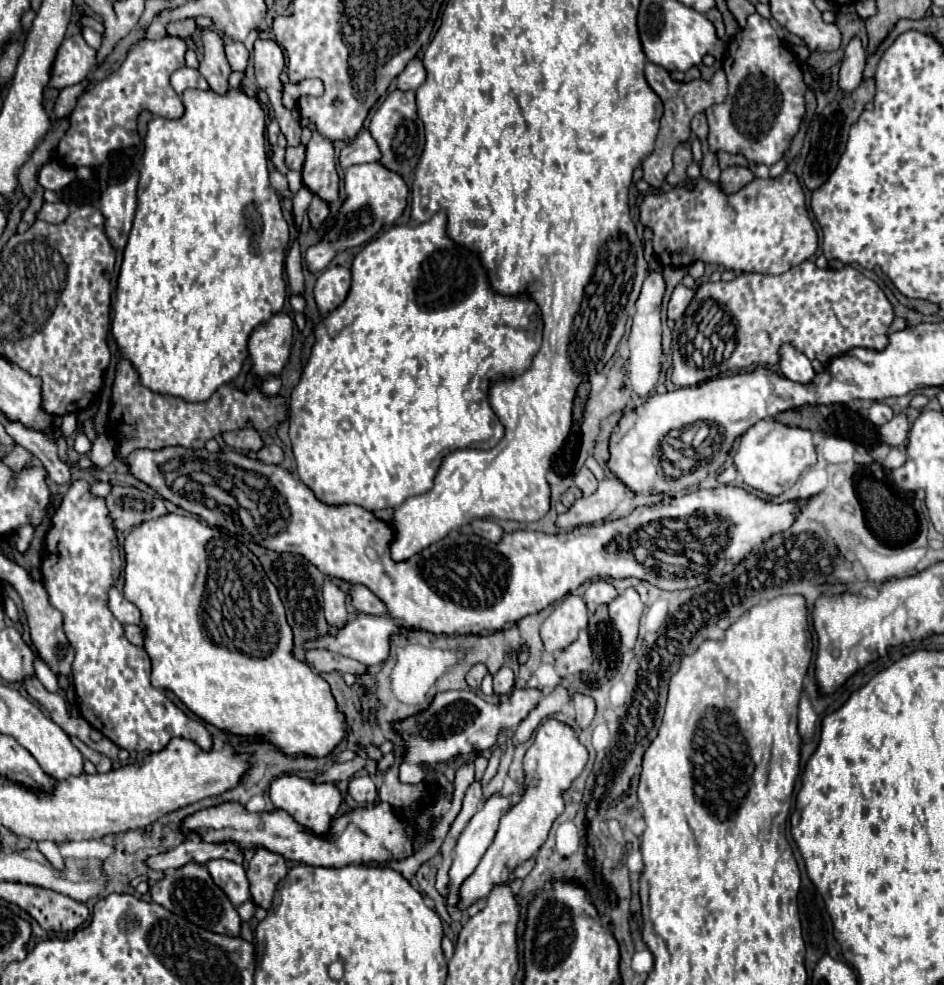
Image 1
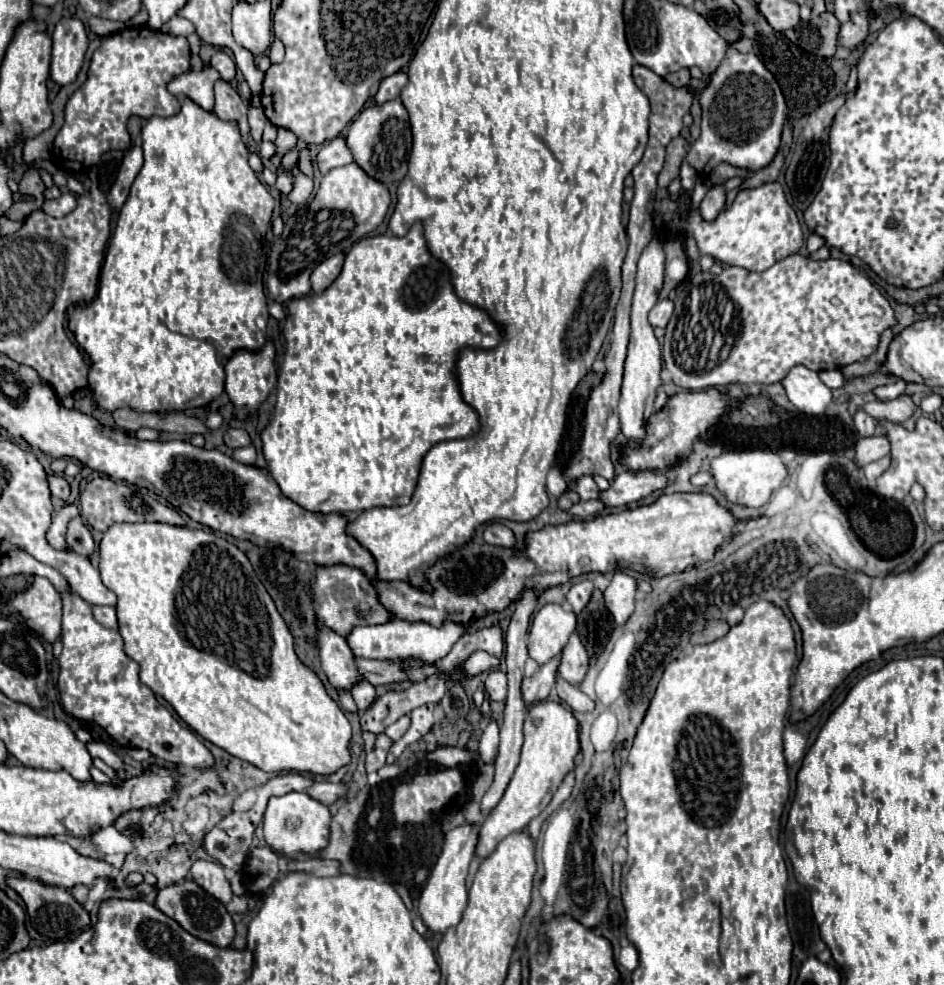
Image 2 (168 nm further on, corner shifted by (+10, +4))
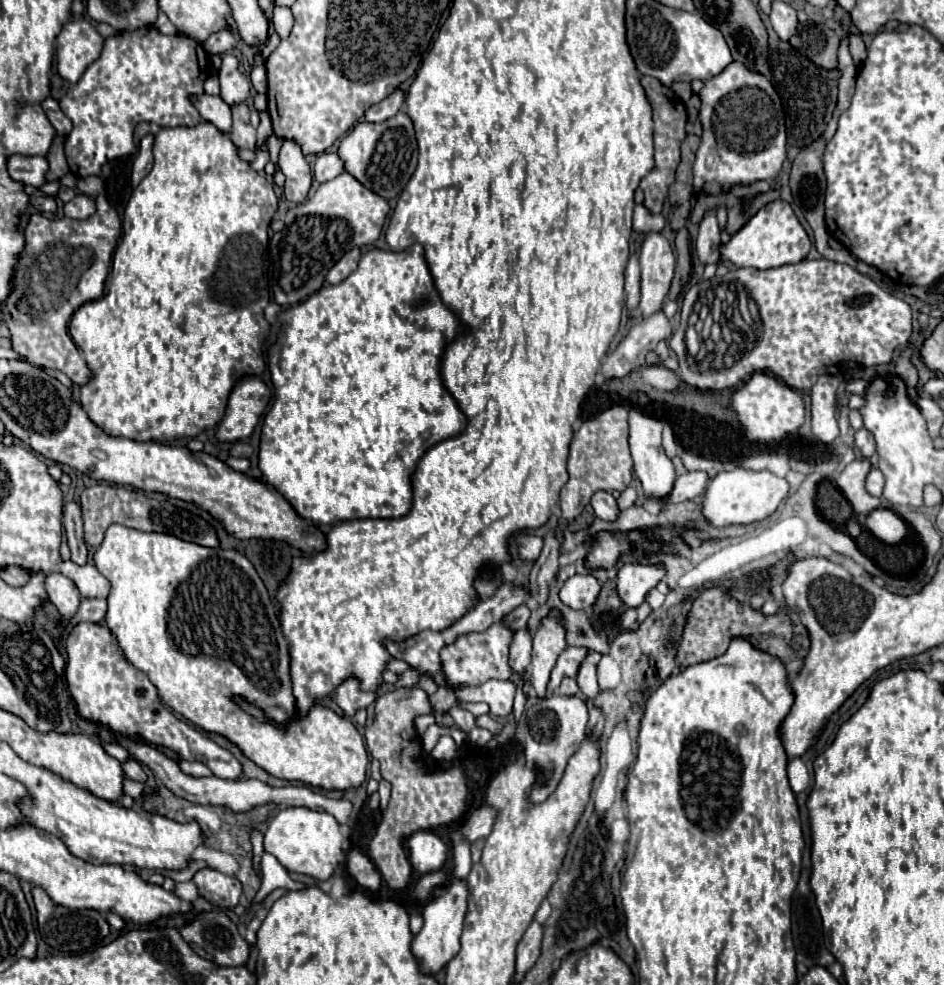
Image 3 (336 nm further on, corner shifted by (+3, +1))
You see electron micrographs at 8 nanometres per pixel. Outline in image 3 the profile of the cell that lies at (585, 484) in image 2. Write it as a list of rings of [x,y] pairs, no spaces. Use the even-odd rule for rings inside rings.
[[[595,491],[593,497],[591,497],[591,505],[593,505],[593,511],[599,519],[605,519],[605,521],[613,521],[619,513],[617,509],[617,503],[615,503],[615,497],[607,491]]]

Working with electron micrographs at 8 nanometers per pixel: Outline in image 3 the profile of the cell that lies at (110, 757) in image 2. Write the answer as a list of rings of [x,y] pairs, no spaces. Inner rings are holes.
[[[129,759],[129,761],[125,761],[125,763],[121,763],[121,767],[123,767],[123,773],[129,777],[129,779],[135,779],[135,781],[145,781],[145,773],[143,773],[143,769],[141,769],[141,765],[135,761],[135,759]]]

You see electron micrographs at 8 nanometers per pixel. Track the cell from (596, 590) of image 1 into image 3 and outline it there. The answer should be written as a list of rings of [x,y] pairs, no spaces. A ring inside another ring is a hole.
[[[573,575],[561,587],[561,601],[571,609],[587,609],[595,603],[601,591],[599,581],[593,575]]]

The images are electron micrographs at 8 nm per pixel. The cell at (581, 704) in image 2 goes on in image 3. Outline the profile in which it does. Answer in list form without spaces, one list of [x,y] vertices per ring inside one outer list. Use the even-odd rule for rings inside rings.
[[[565,677],[565,681],[561,681],[557,693],[559,693],[559,695],[577,695],[577,697],[581,697],[579,685],[575,683],[575,679],[569,679],[569,677]]]

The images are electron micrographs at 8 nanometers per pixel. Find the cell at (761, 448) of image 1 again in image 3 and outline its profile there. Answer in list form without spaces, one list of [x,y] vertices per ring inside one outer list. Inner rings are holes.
[[[735,467],[731,471],[721,471],[711,479],[711,485],[705,491],[705,503],[703,503],[703,513],[705,517],[717,525],[747,525],[761,521],[775,513],[779,503],[787,497],[789,483],[783,477],[773,475],[771,471],[753,471],[753,469],[743,469]]]

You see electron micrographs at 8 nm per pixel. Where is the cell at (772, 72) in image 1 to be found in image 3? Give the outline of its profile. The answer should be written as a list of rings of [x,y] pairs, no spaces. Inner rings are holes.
[[[733,61],[717,77],[709,79],[699,95],[701,95],[699,117],[703,123],[703,135],[693,163],[695,193],[703,191],[709,195],[717,195],[721,191],[727,191],[735,183],[745,185],[745,183],[755,183],[759,179],[775,179],[787,155],[785,153],[787,135],[785,135],[783,105],[771,81],[765,75],[747,69],[743,63]]]

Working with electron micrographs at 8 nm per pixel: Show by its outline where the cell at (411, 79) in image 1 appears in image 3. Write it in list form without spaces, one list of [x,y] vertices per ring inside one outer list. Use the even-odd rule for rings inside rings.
[[[395,89],[389,97],[385,97],[381,103],[373,105],[367,109],[365,113],[365,119],[367,121],[373,121],[373,123],[379,123],[379,121],[385,121],[389,117],[393,117],[405,103],[405,93],[401,89]]]

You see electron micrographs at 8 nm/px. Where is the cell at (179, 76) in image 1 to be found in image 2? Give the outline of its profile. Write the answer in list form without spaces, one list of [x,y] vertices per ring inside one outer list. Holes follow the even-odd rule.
[[[212,66],[200,72],[188,72],[174,78],[168,84],[168,92],[174,96],[186,96],[196,102],[200,108],[212,112],[214,110],[214,82],[218,80],[218,72]]]

